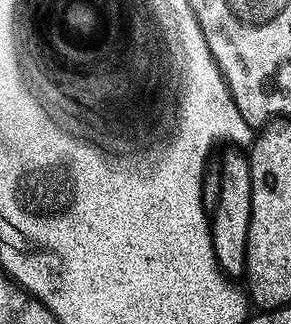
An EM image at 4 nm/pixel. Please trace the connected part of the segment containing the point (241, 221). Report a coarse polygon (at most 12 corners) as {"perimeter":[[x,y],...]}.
{"perimeter":[[247,156],[220,161],[212,246],[229,279],[244,277],[252,210]]}

